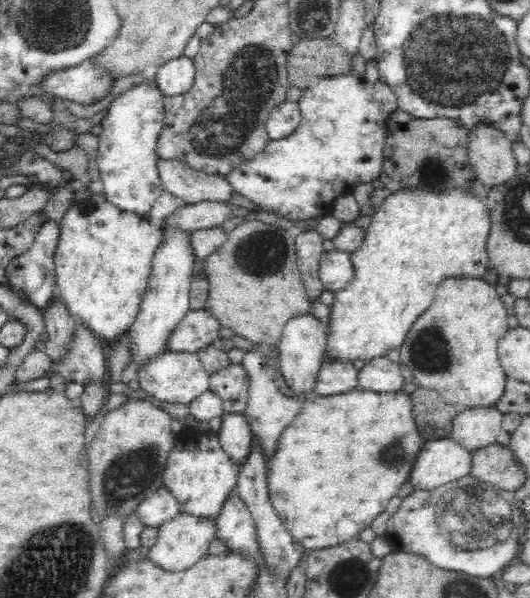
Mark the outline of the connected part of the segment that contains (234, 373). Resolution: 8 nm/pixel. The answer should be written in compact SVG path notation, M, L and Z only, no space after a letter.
M229 363L209 373L209 391L219 395L225 412L244 412L248 402L249 379L241 364Z

